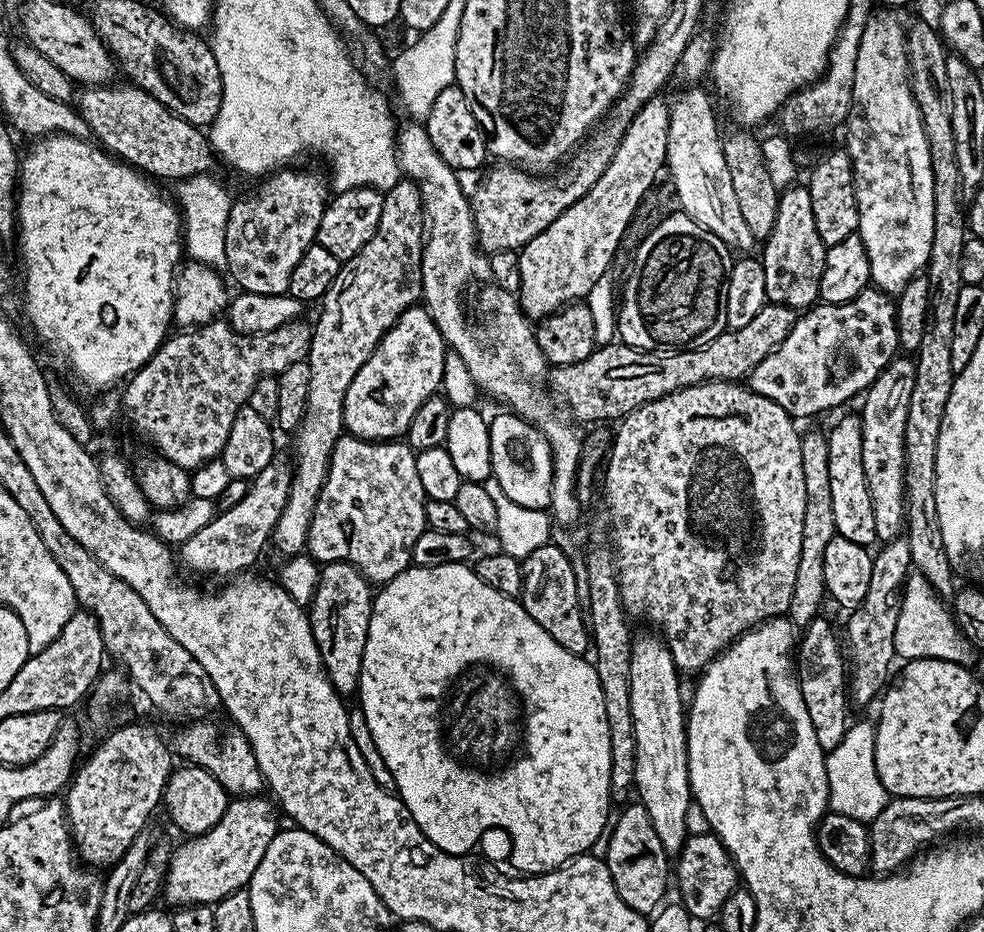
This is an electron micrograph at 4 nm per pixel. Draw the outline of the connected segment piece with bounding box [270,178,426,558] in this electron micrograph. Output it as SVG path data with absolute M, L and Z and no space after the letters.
M407 178L397 179L396 184L384 192L382 218L378 218L378 230L374 238L370 238L370 242L366 242L366 246L362 246L362 250L358 250L354 258L341 263L338 278L334 278L330 290L326 290L324 299L319 301L320 317L312 324L312 341L307 359L310 366L310 394L306 398L304 420L294 433L296 460L294 459L290 498L286 498L286 510L282 510L282 518L278 518L270 541L271 547L276 547L284 558L298 556L305 551L310 522L314 518L316 503L326 482L328 463L338 438L344 432L344 399L350 382L354 382L354 374L362 370L370 354L374 354L374 350L380 345L380 339L394 327L396 319L421 299L420 259L424 253L425 239L426 221L424 205L420 203L420 189Z

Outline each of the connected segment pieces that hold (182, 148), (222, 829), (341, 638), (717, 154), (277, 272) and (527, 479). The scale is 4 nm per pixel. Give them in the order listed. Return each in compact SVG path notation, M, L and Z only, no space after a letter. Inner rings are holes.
M131 82L123 83L88 86L81 91L84 93L80 96L78 111L88 123L91 135L109 153L157 181L175 182L205 175L214 161L207 135L197 125L171 112L146 90Z
M244 794L239 798L233 799L228 805L226 814L222 814L222 818L218 822L218 826L214 826L208 831L205 836L194 836L188 839L185 839L183 842L184 845L177 847L172 853L172 861L168 867L168 879L164 881L164 890L162 893L163 899L166 901L169 900L172 904L178 904L174 906L187 906L189 904L210 904L216 905L219 900L226 898L232 892L239 892L241 890L247 889L250 878L254 874L254 870L258 870L258 862L262 862L262 854L266 854L266 846L270 846L272 839L276 837L278 831L278 825L276 825L276 812L278 816L278 808L271 799L263 800L263 795L260 794Z
M336 560L319 569L316 592L307 609L308 621L312 623L314 642L318 642L328 679L344 698L351 692L353 695L360 686L362 654L366 650L373 599L373 585L347 560Z
M688 86L671 101L670 128L667 131L667 171L670 170L681 211L694 218L704 229L717 234L733 251L746 254L756 246L753 234L743 220L735 201L729 166L721 132L718 132L714 108L702 86Z
M284 166L265 175L260 184L249 196L231 201L226 218L226 269L236 279L237 289L254 294L274 294L283 296L290 286L290 274L298 266L302 254L311 244L316 243L318 222L322 222L324 208L330 199L330 184L320 172L311 172L308 168Z
M513 412L501 413L494 418L491 417L488 427L492 478L518 506L527 509L549 509L553 484L553 456L549 442L539 428L527 420Z

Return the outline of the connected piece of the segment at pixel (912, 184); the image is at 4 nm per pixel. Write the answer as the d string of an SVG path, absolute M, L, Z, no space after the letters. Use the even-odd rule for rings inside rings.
M876 10L868 17L866 30L862 30L862 42L858 42L858 62L854 65L854 94L852 108L848 112L848 145L846 151L852 159L854 170L854 190L858 198L858 235L866 246L866 258L870 258L871 283L882 292L898 294L915 276L927 269L930 258L930 246L934 242L934 174L930 170L930 146L926 146L926 134L922 130L922 118L914 102L914 94L908 81L908 59L906 58L906 24L900 21L901 13L896 10Z

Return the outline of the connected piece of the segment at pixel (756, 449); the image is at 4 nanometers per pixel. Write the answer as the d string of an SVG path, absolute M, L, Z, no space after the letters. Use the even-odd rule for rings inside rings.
M711 380L698 386L690 386L678 390L674 394L666 394L649 404L643 404L640 408L635 408L633 412L628 413L619 421L620 429L616 432L616 437L611 437L610 451L606 456L606 468L608 464L608 473L604 476L604 504L608 507L606 513L610 521L610 543L614 549L616 558L616 574L620 577L620 601L624 603L624 611L629 617L641 616L644 620L649 620L667 644L670 654L674 658L677 669L684 674L696 674L707 668L708 663L715 660L733 640L736 640L743 632L749 628L755 628L758 624L773 618L780 618L785 615L790 606L790 598L794 594L794 578L798 578L798 554L802 554L802 514L806 514L806 482L802 478L802 435L801 429L796 429L797 421L788 415L778 402L770 402L770 398L762 398L762 394L753 392L751 388L740 382L731 380Z

